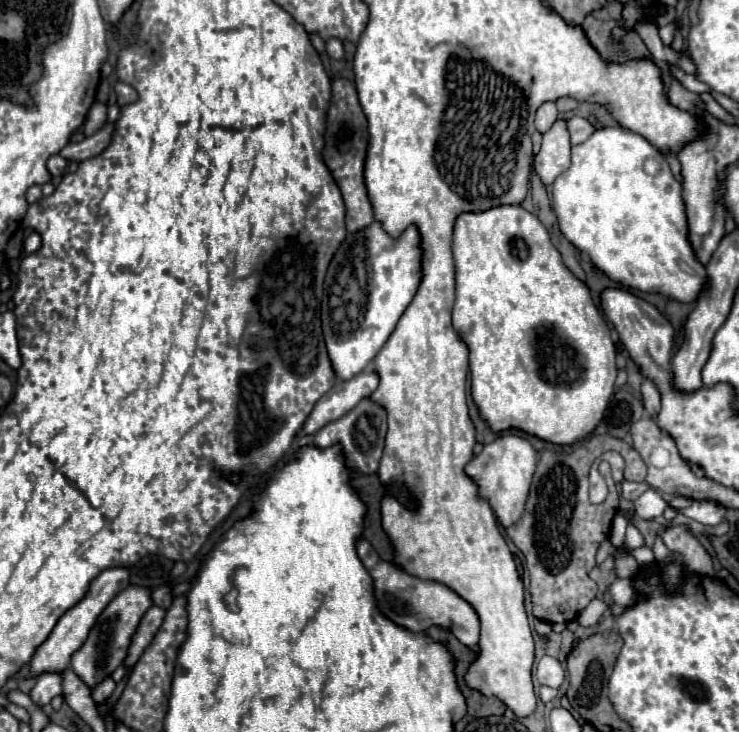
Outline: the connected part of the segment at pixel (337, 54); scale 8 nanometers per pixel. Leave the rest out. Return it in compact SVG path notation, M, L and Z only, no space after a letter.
M330 39L330 41L326 43L326 49L328 49L330 59L340 61L340 59L344 57L344 47L342 47L342 41L340 41L340 39Z

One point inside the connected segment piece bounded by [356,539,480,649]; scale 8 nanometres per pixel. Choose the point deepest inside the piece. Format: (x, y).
(416, 605)

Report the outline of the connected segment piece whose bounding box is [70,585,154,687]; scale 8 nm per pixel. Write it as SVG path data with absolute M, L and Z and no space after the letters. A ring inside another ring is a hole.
M130 585L124 591L120 591L104 609L104 613L100 613L96 625L92 627L92 633L88 635L88 639L84 641L84 645L74 653L70 667L76 671L76 675L90 687L94 687L96 683L100 683L104 677L108 677L126 657L128 653L128 645L130 645L130 637L136 631L142 615L152 607L152 593L146 587L140 585Z

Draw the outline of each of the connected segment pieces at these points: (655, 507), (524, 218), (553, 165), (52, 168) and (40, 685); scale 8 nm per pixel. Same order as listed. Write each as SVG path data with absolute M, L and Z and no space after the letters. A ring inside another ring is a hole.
M648 489L644 491L636 501L634 501L634 509L636 509L636 515L640 519L654 519L654 517L660 517L666 509L666 501L662 499L662 495L654 489Z
M502 205L488 209L484 213L462 213L456 219L454 227L454 243L452 243L454 263L456 263L456 303L452 313L452 325L458 337L468 347L470 361L470 393L472 401L480 413L480 419L492 429L492 433L500 433L504 429L518 429L528 435L534 435L546 443L554 445L572 445L586 435L590 435L604 417L604 411L614 393L616 381L616 347L610 337L610 329L594 305L592 293L584 281L580 281L564 263L558 249L550 243L546 227L538 221L536 215L524 211L520 205Z
M558 119L544 133L540 153L534 157L534 169L546 185L550 185L564 169L568 169L570 147L566 119Z
M52 155L50 159L48 159L48 171L54 175L54 177L62 177L64 173L66 173L66 167L68 167L68 161L66 159L62 159L60 155Z
M44 673L38 677L34 689L30 691L30 697L34 703L48 705L52 697L62 693L62 673Z

